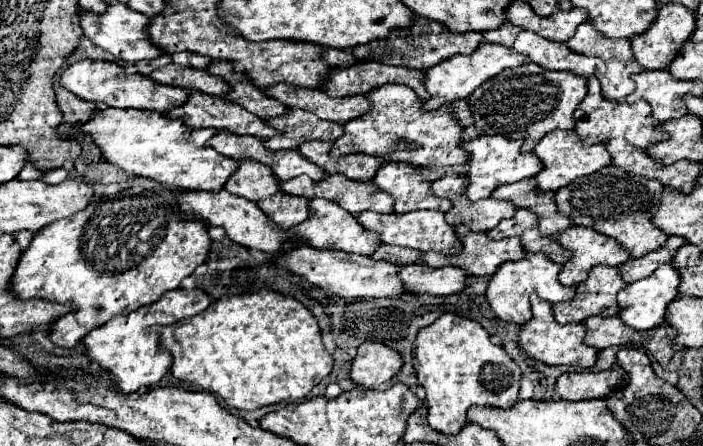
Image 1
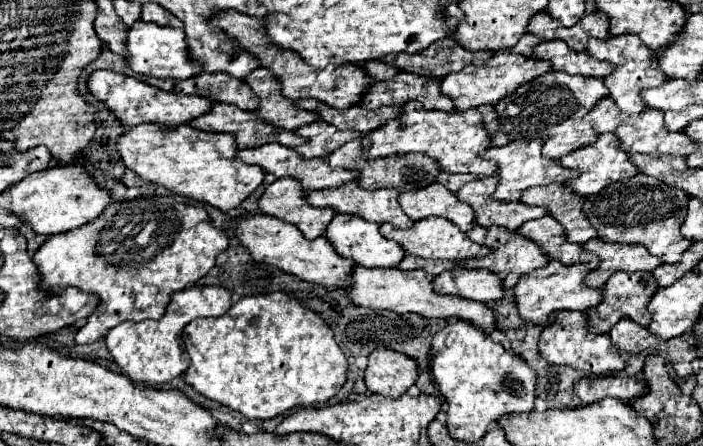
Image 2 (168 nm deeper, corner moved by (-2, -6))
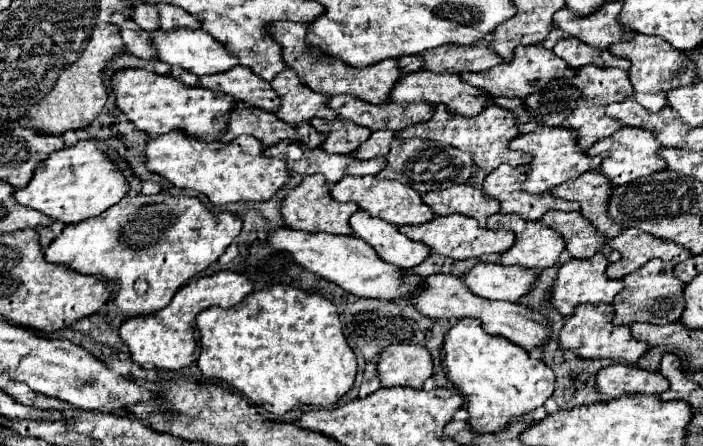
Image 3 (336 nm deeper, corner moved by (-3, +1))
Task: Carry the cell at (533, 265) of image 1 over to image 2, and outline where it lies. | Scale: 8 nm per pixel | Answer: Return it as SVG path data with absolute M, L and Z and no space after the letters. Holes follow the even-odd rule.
M551 259L543 269L535 269L533 273L523 275L513 289L519 317L543 327L543 325L547 325L547 317L553 311L561 311L561 309L587 311L587 309L595 307L601 301L601 289L591 289L591 287L583 285L583 277L587 273L589 273L589 269L581 263L567 267L567 265L561 265L559 261Z

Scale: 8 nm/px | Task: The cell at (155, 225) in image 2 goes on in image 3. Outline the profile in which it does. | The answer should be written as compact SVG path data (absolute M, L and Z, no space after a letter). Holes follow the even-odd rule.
M160 192L156 196L138 194L122 198L116 206L110 206L104 214L66 226L62 234L46 250L46 260L54 264L64 264L80 274L116 280L116 302L108 304L108 316L152 314L162 310L178 292L178 288L182 288L190 278L194 278L196 274L206 270L212 262L216 262L224 254L224 250L232 244L232 240L240 234L240 230L242 220L236 214L210 212L204 204L200 204L198 198L172 196L168 192ZM136 280L146 280L148 292L136 294L134 292Z

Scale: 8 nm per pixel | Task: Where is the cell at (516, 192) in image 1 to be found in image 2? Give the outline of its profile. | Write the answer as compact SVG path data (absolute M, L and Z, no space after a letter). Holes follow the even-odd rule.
M561 183L531 187L521 193L521 203L549 207L549 215L561 223L563 235L569 243L583 244L593 237L598 237L596 229L581 215L584 202L584 196L573 195L569 189L563 189Z

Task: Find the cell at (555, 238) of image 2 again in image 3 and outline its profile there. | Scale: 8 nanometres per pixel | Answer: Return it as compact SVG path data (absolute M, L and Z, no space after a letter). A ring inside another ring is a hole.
M550 210L544 214L542 222L566 238L566 250L572 258L592 258L602 250L610 262L620 260L620 254L608 246L608 238L602 236L590 220L580 216L580 212Z

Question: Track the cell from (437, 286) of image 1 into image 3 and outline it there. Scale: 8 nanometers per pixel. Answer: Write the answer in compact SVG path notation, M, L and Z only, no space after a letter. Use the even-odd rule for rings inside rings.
M480 262L472 274L464 276L468 288L488 300L518 302L526 296L538 280L538 270L524 266L502 266L492 262Z

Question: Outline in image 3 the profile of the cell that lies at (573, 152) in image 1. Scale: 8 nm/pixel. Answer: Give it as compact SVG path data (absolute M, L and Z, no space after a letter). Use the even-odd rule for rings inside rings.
M624 126L612 136L612 142L610 156L602 162L600 172L608 176L614 186L636 182L642 176L666 168L666 162L658 156L662 144L648 130Z

